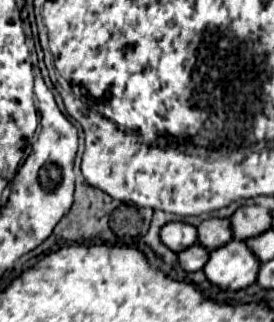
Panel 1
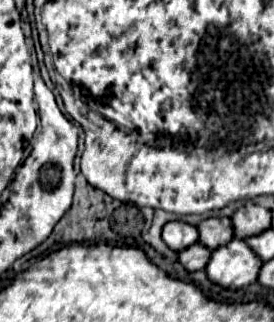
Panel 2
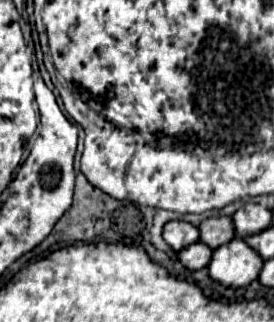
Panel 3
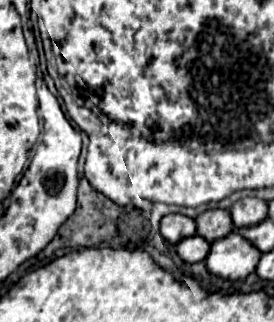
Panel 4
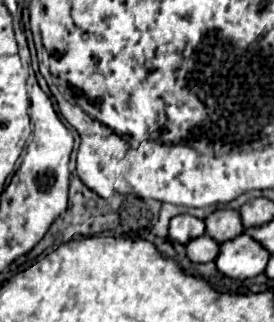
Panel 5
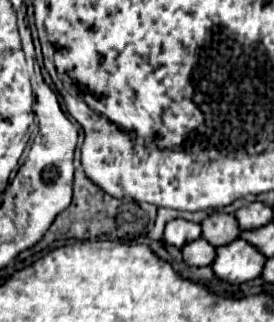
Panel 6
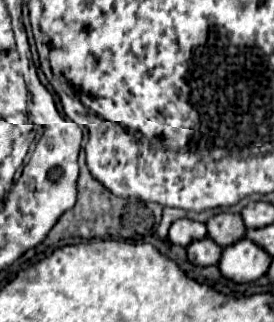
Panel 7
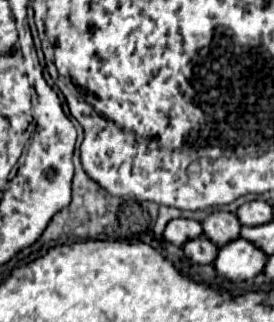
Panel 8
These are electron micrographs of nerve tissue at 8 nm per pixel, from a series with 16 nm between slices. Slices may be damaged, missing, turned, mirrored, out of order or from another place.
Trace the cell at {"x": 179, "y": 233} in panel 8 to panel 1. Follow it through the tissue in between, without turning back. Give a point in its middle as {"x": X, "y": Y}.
{"x": 177, "y": 236}

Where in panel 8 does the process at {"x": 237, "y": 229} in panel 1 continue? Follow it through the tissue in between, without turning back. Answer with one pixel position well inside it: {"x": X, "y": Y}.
{"x": 254, "y": 214}

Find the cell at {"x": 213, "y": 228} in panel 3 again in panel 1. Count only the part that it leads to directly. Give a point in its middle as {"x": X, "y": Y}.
{"x": 214, "y": 233}

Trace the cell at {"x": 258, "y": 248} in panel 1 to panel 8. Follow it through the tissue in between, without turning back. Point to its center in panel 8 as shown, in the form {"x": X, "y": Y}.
{"x": 271, "y": 237}

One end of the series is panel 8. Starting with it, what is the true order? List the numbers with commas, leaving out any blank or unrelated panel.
8, 7, 6, 5, 4, 3, 2, 1

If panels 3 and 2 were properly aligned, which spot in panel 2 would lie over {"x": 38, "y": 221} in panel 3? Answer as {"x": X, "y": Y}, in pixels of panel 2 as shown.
{"x": 38, "y": 221}

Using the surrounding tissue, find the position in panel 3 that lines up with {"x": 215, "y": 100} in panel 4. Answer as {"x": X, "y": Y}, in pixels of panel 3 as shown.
{"x": 219, "y": 106}

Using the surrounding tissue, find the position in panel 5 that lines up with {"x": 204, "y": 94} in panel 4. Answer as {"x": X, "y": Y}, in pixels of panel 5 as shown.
{"x": 213, "y": 95}

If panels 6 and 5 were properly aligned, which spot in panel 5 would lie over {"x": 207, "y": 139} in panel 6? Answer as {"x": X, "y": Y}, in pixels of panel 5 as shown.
{"x": 212, "y": 134}

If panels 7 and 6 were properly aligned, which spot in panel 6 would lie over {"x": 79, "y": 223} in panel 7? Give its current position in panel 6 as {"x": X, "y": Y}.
{"x": 74, "y": 223}

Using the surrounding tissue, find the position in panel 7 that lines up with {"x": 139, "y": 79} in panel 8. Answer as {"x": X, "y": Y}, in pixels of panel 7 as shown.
{"x": 134, "y": 79}

